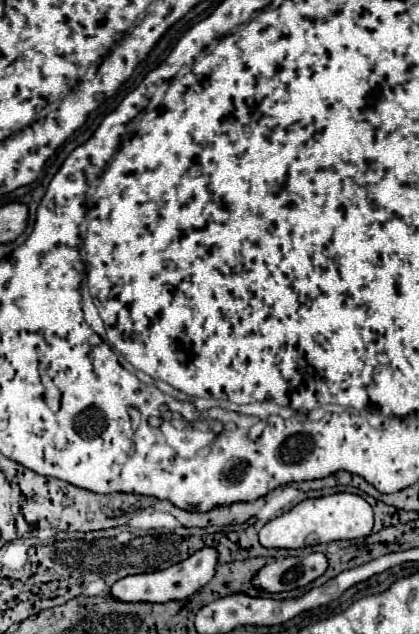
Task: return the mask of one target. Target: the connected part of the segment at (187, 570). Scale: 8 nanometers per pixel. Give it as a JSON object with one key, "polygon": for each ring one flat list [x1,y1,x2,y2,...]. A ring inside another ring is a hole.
{"polygon":[[207,547,207,549,193,553,189,559,185,559,185,563,177,563,165,571,155,571,155,573,145,573,145,575,129,575,125,579,119,579,117,583,113,583,109,593,113,599,125,601,125,603,167,603,167,601,187,599,213,579,215,565,217,565,217,551]]}

